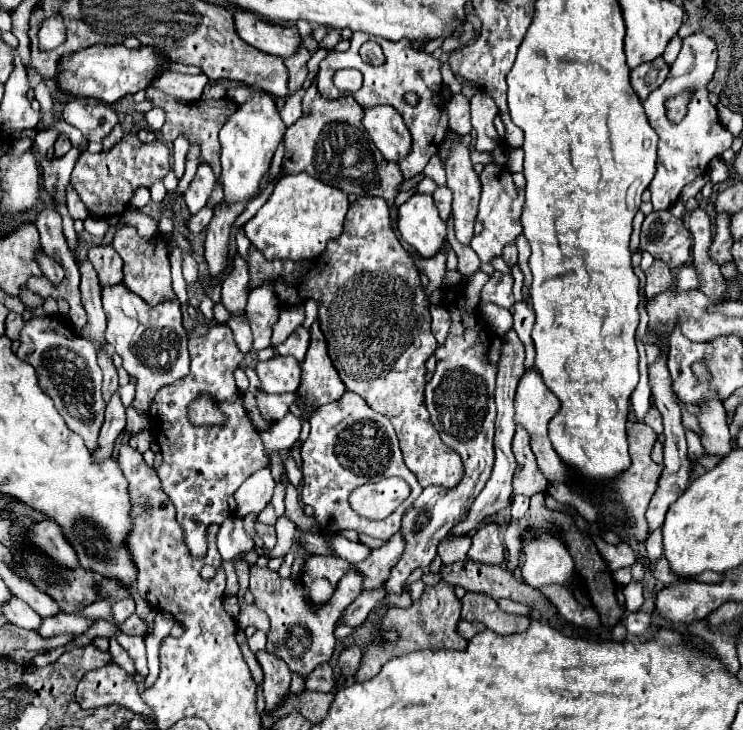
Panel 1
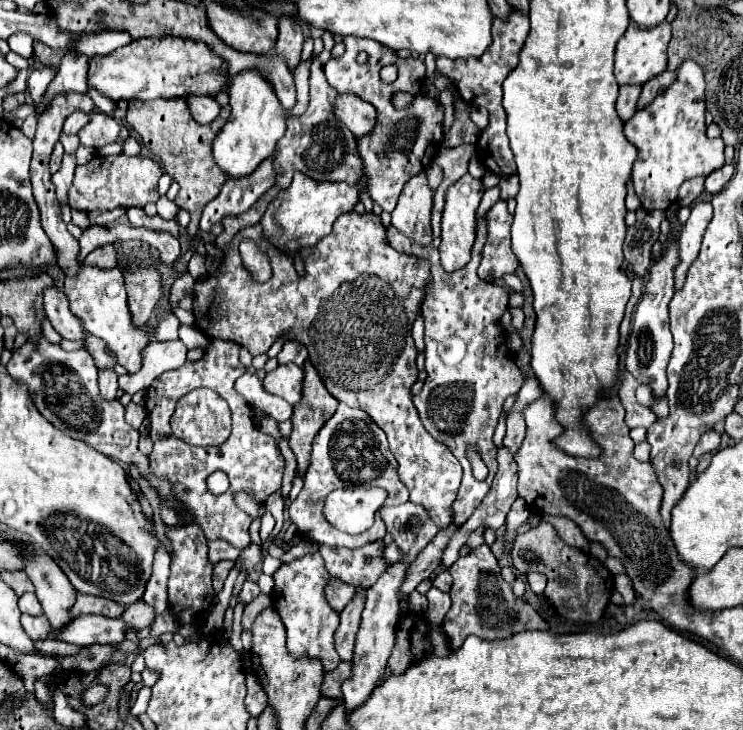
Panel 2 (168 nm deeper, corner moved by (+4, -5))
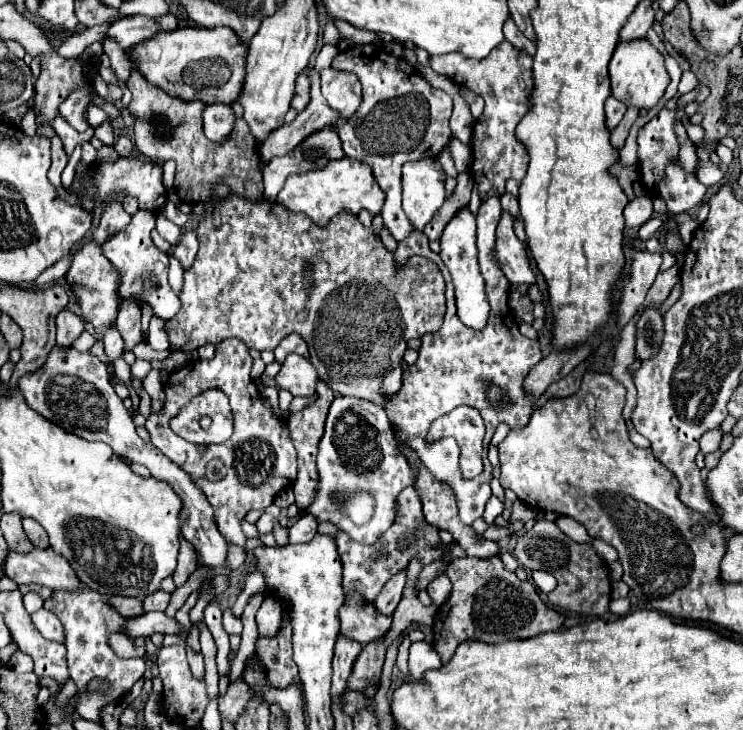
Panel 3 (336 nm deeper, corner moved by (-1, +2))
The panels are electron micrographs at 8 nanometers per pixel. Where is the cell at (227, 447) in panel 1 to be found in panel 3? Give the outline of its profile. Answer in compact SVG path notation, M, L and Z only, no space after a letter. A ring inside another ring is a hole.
M227 338L219 342L215 358L189 362L187 366L167 374L163 382L167 394L165 404L157 414L151 414L145 424L145 428L151 432L153 446L159 446L159 450L169 460L181 466L191 476L191 480L199 484L215 510L215 522L223 538L229 544L237 544L241 548L247 542L247 536L241 530L241 522L247 510L265 508L267 504L271 504L273 496L291 486L297 476L297 456L291 444L289 430L263 406L261 392L251 378L251 364L253 358L249 354L249 348L241 340ZM209 388L219 388L229 396L235 420L233 436L227 442L215 446L189 444L171 430L169 420L173 418L175 404L187 404L191 396L197 396L199 392Z

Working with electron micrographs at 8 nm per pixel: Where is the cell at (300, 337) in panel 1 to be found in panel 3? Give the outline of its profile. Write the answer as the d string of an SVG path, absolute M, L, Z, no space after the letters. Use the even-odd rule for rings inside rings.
M289 334L289 336L275 348L275 360L277 360L279 364L283 364L285 356L291 354L291 352L297 352L297 354L301 354L301 356L305 356L305 358L309 356L307 344L303 342L303 338L301 338L299 334Z

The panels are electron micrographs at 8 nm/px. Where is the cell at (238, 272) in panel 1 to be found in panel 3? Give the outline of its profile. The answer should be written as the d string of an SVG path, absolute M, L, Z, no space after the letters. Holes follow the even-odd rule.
M131 70L127 86L133 94L131 104L127 110L135 120L135 146L151 160L175 160L177 174L175 174L175 190L187 204L197 202L211 202L219 204L225 198L213 194L213 186L225 184L229 186L229 196L239 196L251 202L263 200L263 176L259 168L259 154L257 142L251 138L247 124L243 118L235 118L235 126L231 134L223 142L211 142L203 134L203 102L187 102L181 98L173 98L163 90L149 86L147 80L141 78L137 70Z

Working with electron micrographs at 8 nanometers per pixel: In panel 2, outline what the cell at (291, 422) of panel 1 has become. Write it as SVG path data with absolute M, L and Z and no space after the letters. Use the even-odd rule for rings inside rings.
M246 371L236 381L236 391L240 395L244 395L248 403L252 403L254 407L262 409L264 413L274 413L276 421L282 421L282 419L288 417L286 413L292 413L292 405L288 401L280 399L280 397L274 397L274 395L266 393L264 387L262 387L262 381L254 373Z

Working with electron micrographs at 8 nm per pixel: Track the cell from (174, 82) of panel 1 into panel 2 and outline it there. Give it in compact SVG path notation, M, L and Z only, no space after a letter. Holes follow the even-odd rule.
M186 97L186 103L190 107L190 113L194 117L194 121L198 121L200 125L208 125L212 123L218 115L220 115L220 105L216 103L216 99L212 97Z

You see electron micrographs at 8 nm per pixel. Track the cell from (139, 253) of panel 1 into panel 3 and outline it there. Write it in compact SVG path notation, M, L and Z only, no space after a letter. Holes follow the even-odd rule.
M125 300L121 304L119 316L117 316L117 330L125 340L125 350L131 350L135 344L143 340L141 306L137 304L137 300Z

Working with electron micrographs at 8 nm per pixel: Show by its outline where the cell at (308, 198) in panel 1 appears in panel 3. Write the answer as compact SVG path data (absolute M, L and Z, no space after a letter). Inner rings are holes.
M343 158L329 162L323 170L311 170L307 174L293 174L287 178L283 190L277 194L277 204L295 214L307 214L317 226L327 226L329 220L341 210L357 214L361 208L367 208L373 216L381 212L383 190L375 184L371 168L355 158Z

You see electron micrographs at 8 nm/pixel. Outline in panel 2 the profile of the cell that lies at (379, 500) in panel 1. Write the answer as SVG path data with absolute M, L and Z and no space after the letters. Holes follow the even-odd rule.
M378 487L336 489L324 501L324 517L338 531L358 535L372 525L384 499L386 491Z

